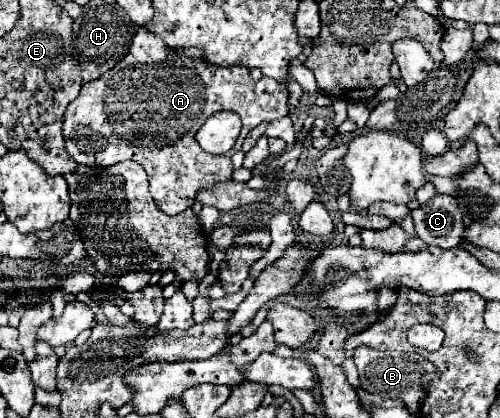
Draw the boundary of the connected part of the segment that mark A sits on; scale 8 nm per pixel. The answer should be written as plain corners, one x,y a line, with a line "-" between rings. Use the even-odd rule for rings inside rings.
138,27
132,39
132,45
126,57
120,59
112,69
108,69
100,79
84,83
80,95
66,107
64,113
64,141
66,151
76,163
82,165
98,165
106,167
118,161
132,159
140,163
150,181
150,193
154,203
166,215
176,215
194,203
194,195
202,187
212,187
218,181
232,179
232,161
230,157
240,149
244,137
250,129
260,125
262,121
274,121
288,113
288,91
280,87
274,79
262,77
260,81
252,81
248,67
218,67
210,65
204,59
188,59
174,55
160,39
156,39
146,27
-
216,111
234,111
242,119
242,131
238,135
236,147
232,147
224,155
212,155
200,149
196,141
196,131
206,121
206,117

